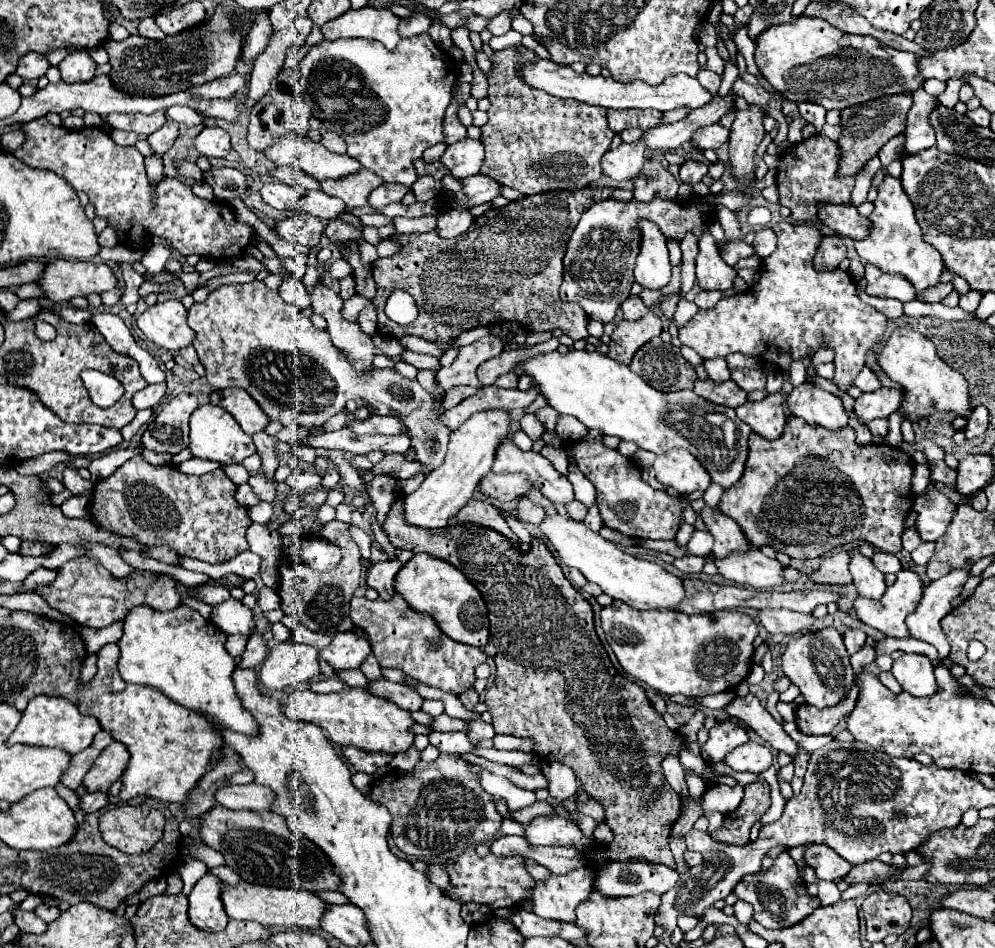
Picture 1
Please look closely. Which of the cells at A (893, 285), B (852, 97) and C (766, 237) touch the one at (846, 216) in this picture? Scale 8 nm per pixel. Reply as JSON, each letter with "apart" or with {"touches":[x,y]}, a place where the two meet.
{"A":"apart","B":"apart","C":"apart"}

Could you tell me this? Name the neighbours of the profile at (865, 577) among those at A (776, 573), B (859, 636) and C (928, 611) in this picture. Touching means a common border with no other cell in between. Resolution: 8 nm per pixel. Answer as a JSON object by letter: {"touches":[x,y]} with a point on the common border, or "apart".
{"A":"apart","B":"apart","C":"apart"}

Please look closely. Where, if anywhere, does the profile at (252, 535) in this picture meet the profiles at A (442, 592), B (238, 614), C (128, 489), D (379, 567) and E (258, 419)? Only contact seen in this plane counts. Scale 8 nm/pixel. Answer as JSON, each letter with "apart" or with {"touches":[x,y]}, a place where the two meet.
{"A":"apart","B":"apart","C":{"touches":[246,537]},"D":"apart","E":"apart"}

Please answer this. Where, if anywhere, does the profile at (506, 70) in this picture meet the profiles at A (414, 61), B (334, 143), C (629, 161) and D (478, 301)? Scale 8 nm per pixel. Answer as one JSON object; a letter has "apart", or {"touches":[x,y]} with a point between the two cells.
{"A":"apart","B":"apart","C":{"touches":[601,159]},"D":{"touches":[557,191]}}

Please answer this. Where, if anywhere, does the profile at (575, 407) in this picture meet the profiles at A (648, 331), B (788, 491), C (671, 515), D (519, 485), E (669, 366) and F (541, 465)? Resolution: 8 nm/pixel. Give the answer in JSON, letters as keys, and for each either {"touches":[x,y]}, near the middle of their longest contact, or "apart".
{"A":{"touches":[617,360]},"B":{"touches":[745,463]},"C":{"touches":[597,429]},"D":"apart","E":{"touches":[652,386]},"F":"apart"}

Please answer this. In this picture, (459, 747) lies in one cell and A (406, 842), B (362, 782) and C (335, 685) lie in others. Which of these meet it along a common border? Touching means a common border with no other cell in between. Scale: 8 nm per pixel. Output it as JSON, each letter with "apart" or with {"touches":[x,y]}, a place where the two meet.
{"A":{"touches":[451,753]},"B":"apart","C":"apart"}

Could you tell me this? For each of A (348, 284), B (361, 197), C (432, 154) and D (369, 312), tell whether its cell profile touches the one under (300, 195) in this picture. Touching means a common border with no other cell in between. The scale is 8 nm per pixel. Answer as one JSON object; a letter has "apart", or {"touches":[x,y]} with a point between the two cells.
{"A":"apart","B":{"touches":[334,196]},"C":"apart","D":"apart"}

